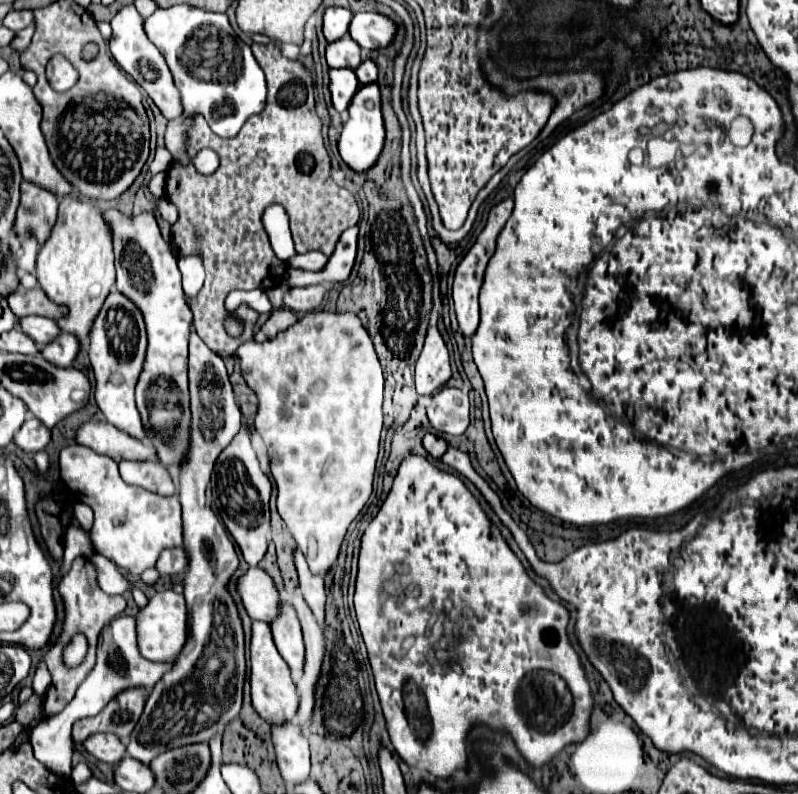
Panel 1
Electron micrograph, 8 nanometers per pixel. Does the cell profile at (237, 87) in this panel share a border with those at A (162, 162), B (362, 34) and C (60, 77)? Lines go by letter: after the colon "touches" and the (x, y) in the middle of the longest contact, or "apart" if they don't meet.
A: touches (169, 153)
B: apart
C: apart

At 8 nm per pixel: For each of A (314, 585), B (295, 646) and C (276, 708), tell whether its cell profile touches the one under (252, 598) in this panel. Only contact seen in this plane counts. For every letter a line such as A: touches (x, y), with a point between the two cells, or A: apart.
A: apart
B: touches (278, 609)
C: touches (260, 620)

